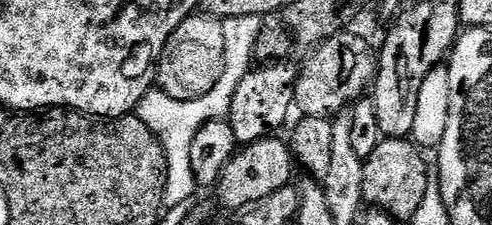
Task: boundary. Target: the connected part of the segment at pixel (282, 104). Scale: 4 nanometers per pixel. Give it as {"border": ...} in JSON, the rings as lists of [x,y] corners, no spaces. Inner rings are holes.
{"border":[[[270,62],[265,66],[255,67],[247,72],[246,77],[236,86],[236,94],[232,94],[228,119],[232,134],[239,145],[254,144],[257,140],[265,140],[277,128],[286,124],[290,116],[290,108],[295,107],[294,83],[298,81],[298,72],[289,63]]]}

